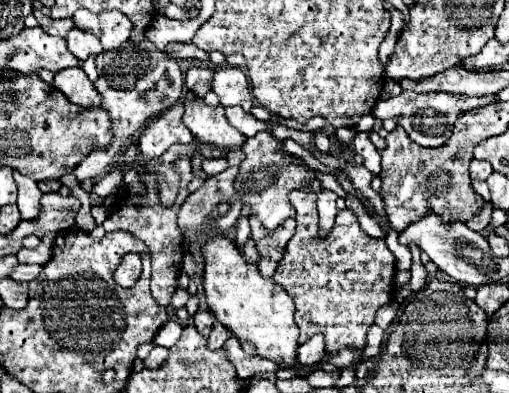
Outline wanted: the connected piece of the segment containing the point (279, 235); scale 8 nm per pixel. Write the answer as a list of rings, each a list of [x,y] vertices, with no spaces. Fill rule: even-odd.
[[[250,217],[250,227],[252,227],[252,237],[256,239],[260,255],[280,261],[284,255],[286,241],[292,237],[296,223],[294,223],[294,219],[288,219],[288,221],[280,223],[272,233],[266,233],[266,229],[260,225],[260,219]]]

